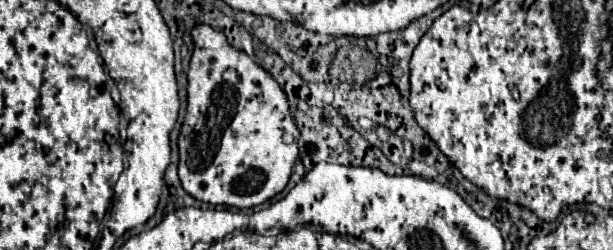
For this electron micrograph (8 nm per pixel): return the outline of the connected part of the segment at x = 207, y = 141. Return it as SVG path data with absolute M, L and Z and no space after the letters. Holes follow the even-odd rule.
M197 24L193 26L191 30L191 36L193 36L193 56L191 56L191 66L189 66L189 88L187 88L187 114L185 114L185 122L183 122L183 128L181 128L181 136L179 136L179 178L181 178L181 184L185 188L187 194L191 194L193 198L201 200L201 202L209 202L209 204L225 204L225 206L235 206L235 208L251 208L251 206L259 206L267 200L271 200L273 196L277 196L279 192L283 192L283 188L287 186L289 182L289 176L293 172L293 164L297 160L297 138L299 138L299 130L295 126L295 120L293 120L293 114L291 114L291 106L289 106L289 100L287 100L287 94L285 90L281 88L281 84L265 70L261 68L259 64L255 64L245 52L233 48L225 34L207 26L207 24ZM289 132L293 136L293 142L291 144L285 144L283 142L283 134Z

